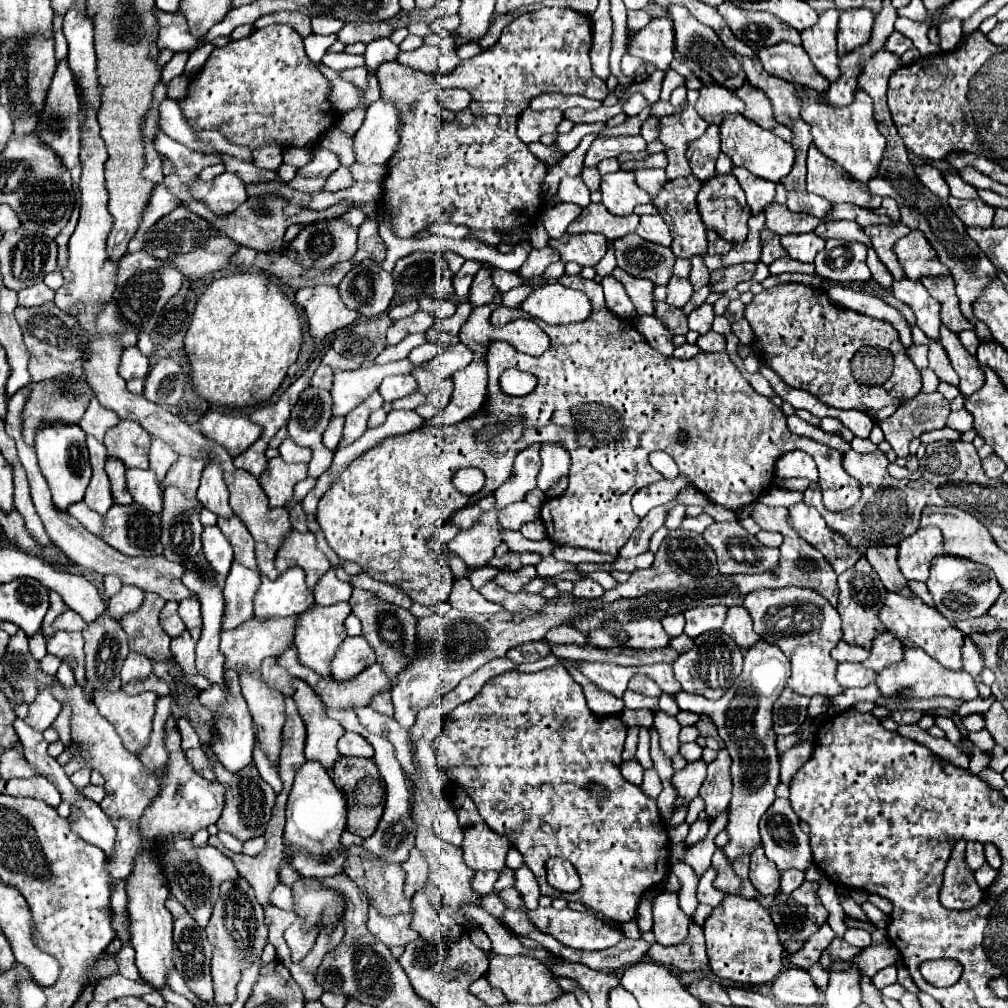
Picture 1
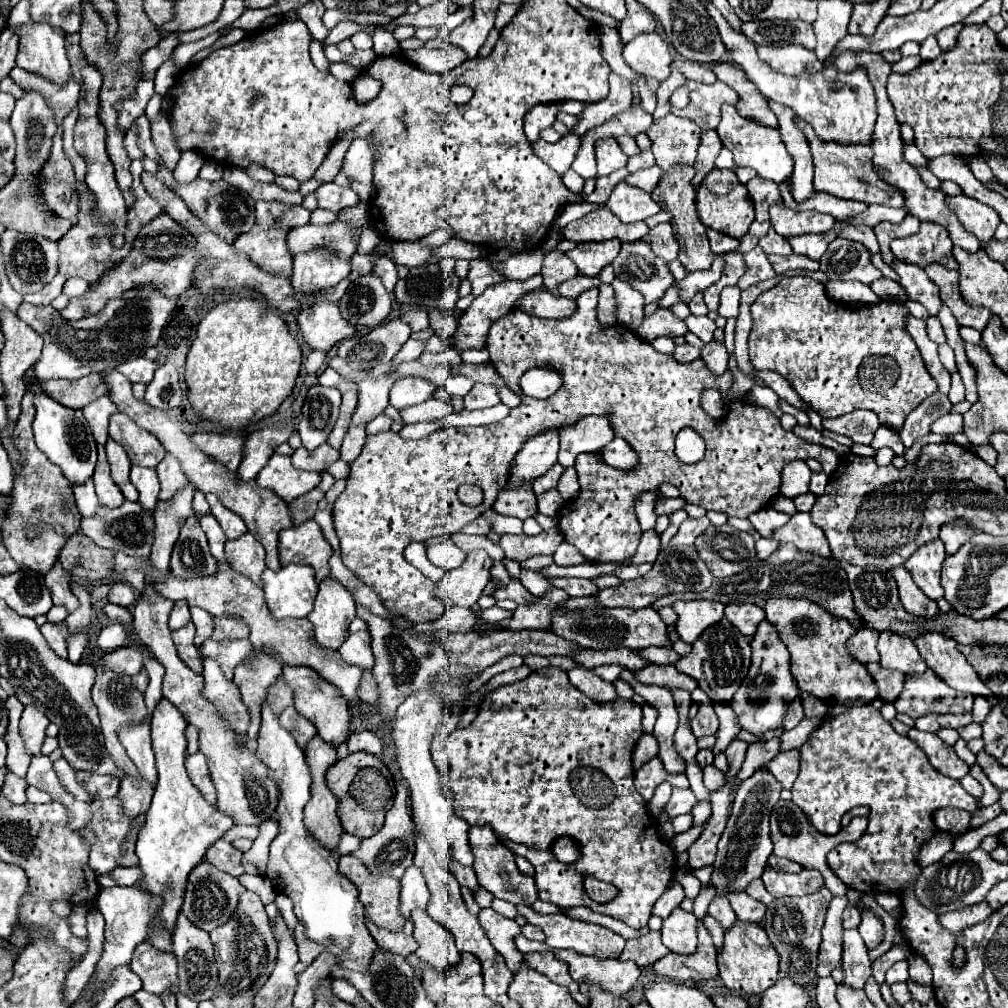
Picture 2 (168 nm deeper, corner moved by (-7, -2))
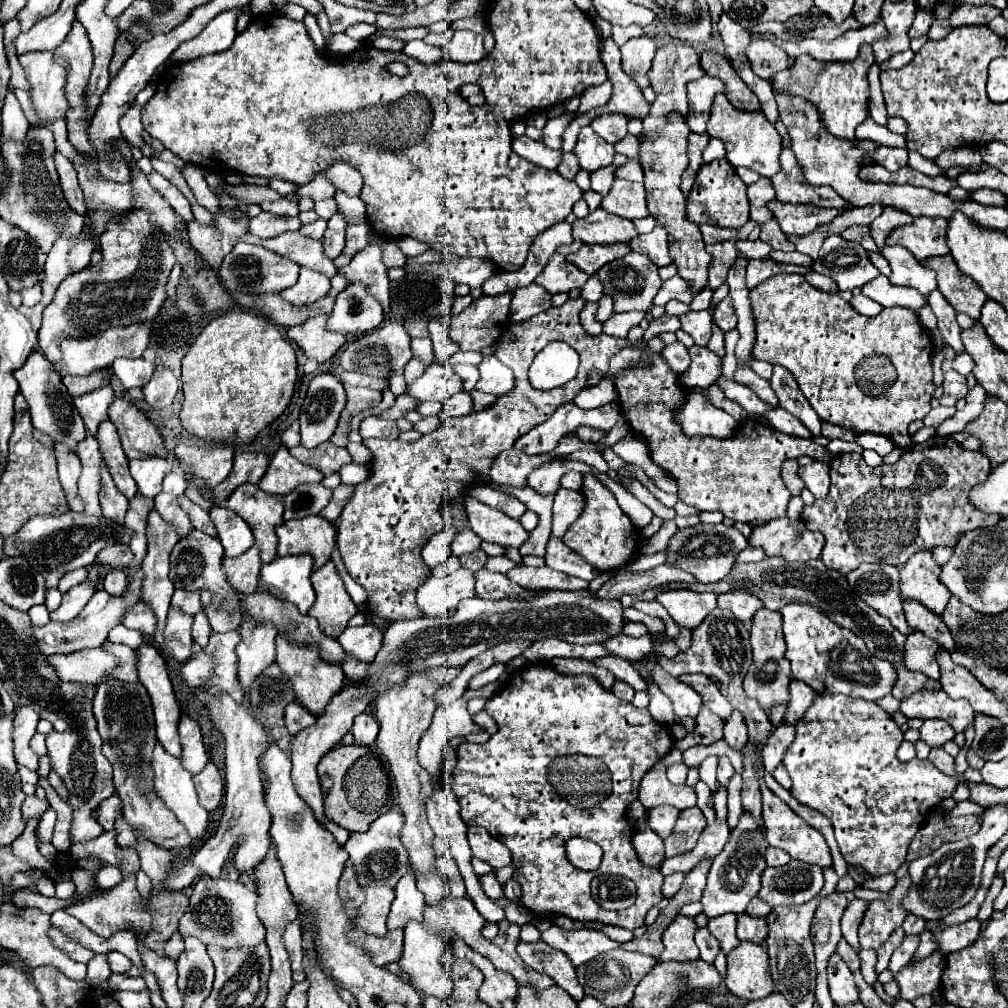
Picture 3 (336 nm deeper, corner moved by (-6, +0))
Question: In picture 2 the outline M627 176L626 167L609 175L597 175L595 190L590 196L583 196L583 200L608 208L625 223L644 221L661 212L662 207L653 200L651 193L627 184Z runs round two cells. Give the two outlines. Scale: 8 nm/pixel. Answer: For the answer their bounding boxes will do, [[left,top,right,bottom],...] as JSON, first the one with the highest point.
[[583,167,629,206],[603,181,662,223]]

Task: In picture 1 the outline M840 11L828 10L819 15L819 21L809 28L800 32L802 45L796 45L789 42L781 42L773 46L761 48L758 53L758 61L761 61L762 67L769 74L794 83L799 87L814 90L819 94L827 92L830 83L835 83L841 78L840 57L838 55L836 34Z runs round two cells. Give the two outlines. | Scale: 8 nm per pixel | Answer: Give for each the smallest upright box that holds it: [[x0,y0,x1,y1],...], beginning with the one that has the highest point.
[[800,10,842,83],[756,41,830,94]]

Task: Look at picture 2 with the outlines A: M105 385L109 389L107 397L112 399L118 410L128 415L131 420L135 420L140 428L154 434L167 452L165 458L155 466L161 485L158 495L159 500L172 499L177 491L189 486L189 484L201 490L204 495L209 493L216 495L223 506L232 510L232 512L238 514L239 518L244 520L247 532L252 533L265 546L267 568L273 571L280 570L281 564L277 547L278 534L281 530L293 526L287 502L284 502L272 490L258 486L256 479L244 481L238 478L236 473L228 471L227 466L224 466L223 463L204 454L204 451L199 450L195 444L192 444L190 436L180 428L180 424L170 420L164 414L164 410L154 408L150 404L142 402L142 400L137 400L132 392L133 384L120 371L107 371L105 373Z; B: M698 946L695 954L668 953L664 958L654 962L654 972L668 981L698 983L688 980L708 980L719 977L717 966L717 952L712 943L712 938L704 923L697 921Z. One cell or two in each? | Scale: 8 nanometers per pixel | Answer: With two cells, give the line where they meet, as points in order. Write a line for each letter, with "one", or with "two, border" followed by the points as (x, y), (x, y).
A: two, border (167, 453), (171, 453), (179, 461), (180, 469), (190, 483)
B: one

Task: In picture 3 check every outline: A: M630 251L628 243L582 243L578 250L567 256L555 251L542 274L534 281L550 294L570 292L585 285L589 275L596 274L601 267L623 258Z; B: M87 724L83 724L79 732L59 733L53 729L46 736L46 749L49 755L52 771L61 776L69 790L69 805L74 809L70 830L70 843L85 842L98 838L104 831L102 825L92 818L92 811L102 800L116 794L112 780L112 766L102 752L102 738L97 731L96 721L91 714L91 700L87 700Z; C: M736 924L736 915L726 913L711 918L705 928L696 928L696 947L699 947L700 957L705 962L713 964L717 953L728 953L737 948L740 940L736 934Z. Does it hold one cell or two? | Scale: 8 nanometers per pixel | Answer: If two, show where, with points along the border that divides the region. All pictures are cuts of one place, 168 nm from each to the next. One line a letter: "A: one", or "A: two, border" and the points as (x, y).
A: two, border (565, 257), (577, 267), (588, 275)
B: one
C: two, border (705, 927), (718, 941), (720, 950)

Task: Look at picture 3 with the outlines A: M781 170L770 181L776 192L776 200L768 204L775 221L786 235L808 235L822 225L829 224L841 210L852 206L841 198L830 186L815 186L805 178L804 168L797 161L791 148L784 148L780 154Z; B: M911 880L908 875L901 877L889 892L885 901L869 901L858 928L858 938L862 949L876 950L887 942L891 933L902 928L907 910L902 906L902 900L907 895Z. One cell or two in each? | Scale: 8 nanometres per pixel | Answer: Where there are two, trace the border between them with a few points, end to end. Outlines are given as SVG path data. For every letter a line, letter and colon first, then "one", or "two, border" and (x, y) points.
A: two, border (776, 200), (783, 203), (810, 203), (820, 207), (837, 207), (840, 210)
B: one

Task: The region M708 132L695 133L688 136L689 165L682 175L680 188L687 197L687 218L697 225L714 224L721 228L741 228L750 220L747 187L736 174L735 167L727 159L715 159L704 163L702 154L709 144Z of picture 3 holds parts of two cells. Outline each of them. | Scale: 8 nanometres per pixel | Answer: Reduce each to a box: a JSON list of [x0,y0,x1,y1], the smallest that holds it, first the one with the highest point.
[[680,131,710,195],[687,159,750,228]]

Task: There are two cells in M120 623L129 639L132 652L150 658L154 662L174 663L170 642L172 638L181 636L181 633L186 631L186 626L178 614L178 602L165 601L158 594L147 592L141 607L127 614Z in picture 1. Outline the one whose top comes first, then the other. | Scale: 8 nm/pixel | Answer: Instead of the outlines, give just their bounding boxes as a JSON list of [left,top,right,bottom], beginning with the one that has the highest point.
[[120,592,174,663],[159,601,186,639]]

